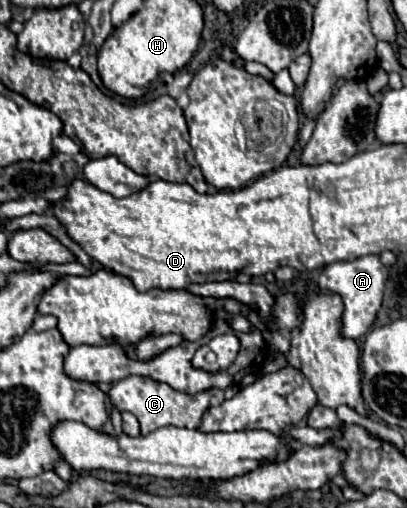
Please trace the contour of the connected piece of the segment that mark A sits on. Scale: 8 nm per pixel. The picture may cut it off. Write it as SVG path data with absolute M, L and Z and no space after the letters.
M362 256L350 262L334 262L328 264L320 276L318 276L318 286L322 292L334 292L340 294L344 302L344 318L342 318L342 336L346 338L360 338L362 334L368 332L372 326L376 312L382 304L384 296L384 286L386 286L386 274L388 268L380 262L378 256Z

